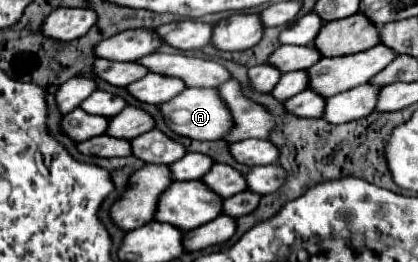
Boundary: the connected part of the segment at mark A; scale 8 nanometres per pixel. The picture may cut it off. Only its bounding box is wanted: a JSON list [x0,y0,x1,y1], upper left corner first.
[161,89,233,141]

